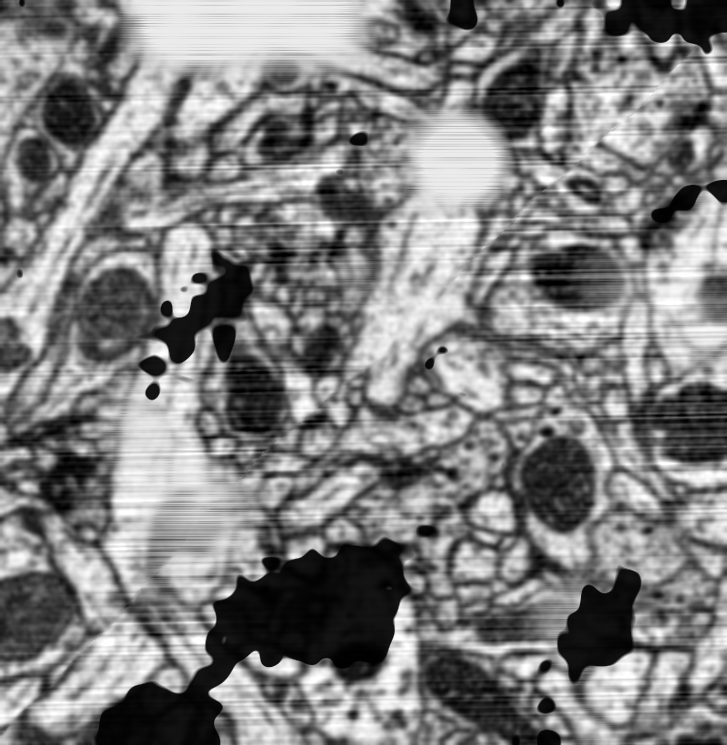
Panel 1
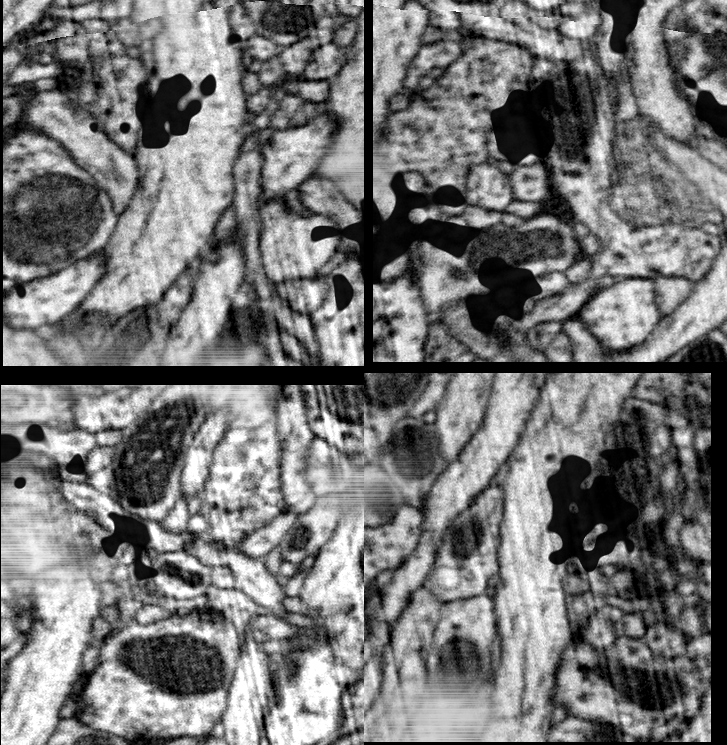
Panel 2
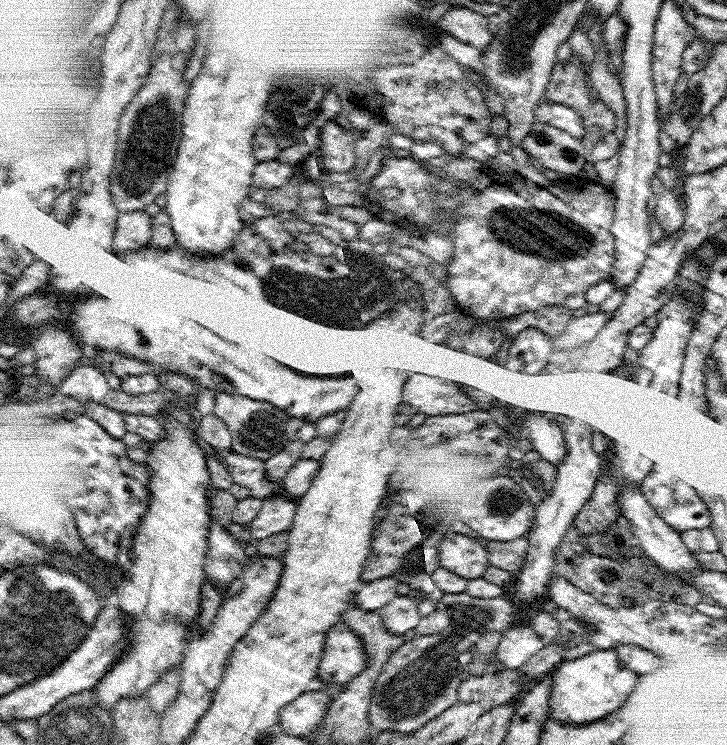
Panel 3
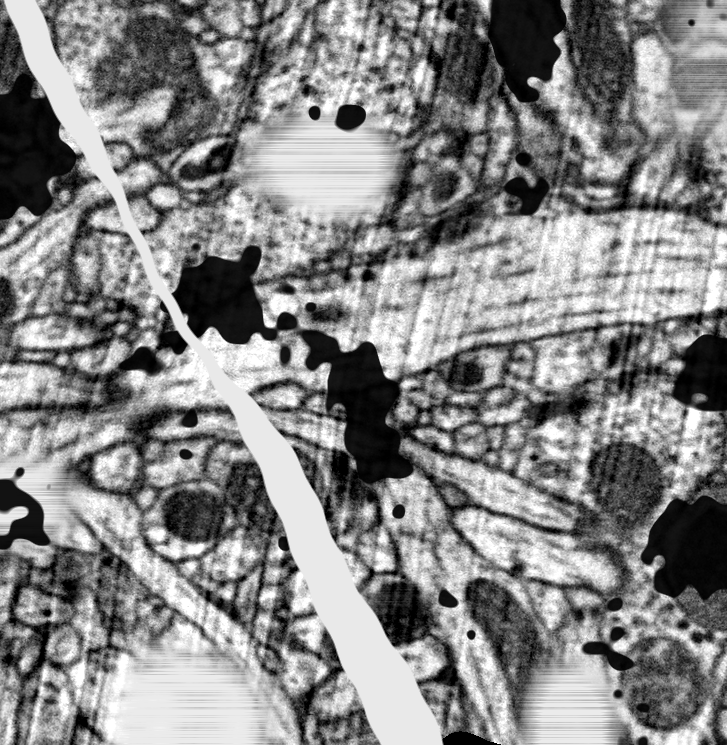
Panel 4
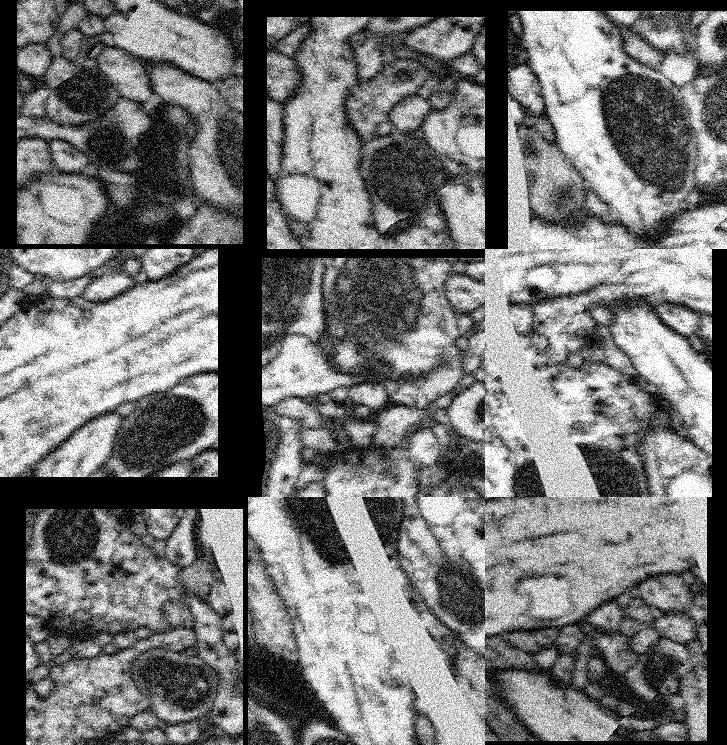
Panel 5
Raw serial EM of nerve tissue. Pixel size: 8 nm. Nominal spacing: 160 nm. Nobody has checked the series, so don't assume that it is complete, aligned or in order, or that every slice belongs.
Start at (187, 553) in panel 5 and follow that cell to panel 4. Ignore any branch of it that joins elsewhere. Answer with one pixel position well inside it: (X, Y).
(423, 72)

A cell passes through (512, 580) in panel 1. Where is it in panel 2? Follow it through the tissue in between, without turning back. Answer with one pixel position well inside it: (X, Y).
(530, 184)

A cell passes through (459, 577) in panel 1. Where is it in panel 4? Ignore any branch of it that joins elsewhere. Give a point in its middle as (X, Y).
(236, 554)

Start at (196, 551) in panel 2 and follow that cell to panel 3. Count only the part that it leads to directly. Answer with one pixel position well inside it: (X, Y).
(669, 214)

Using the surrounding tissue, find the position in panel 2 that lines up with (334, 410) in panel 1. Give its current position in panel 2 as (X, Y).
(337, 44)

